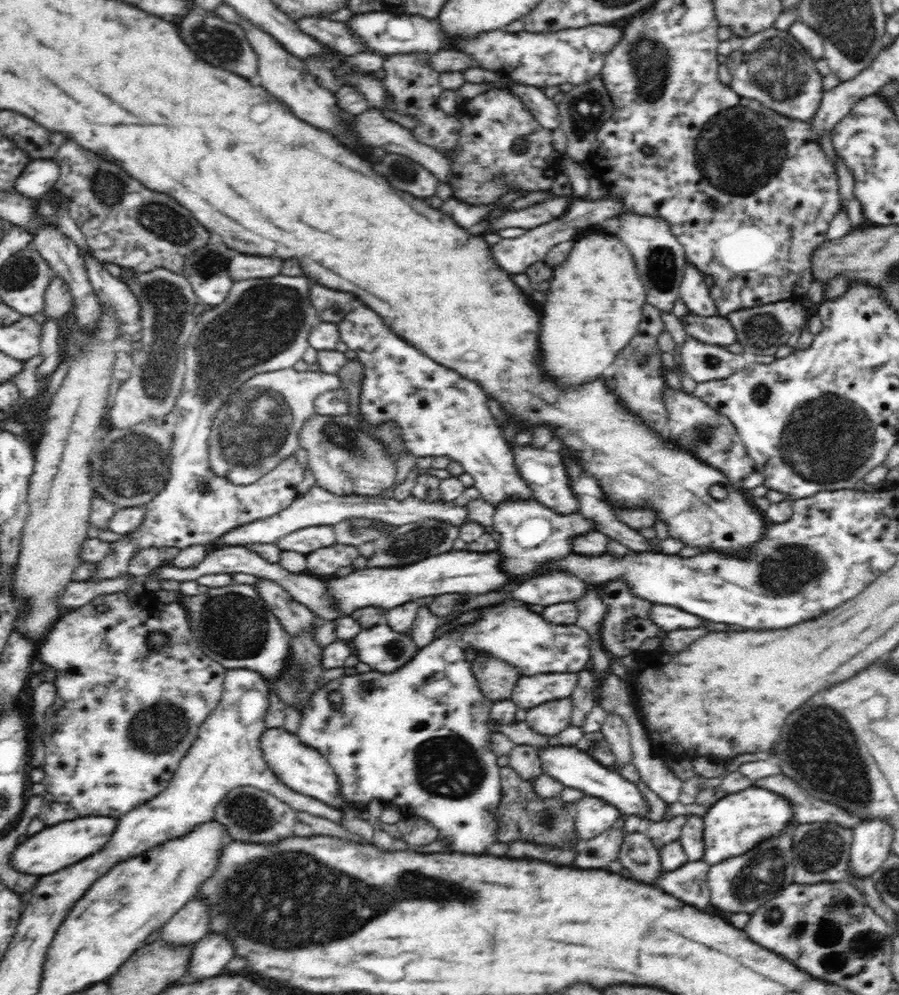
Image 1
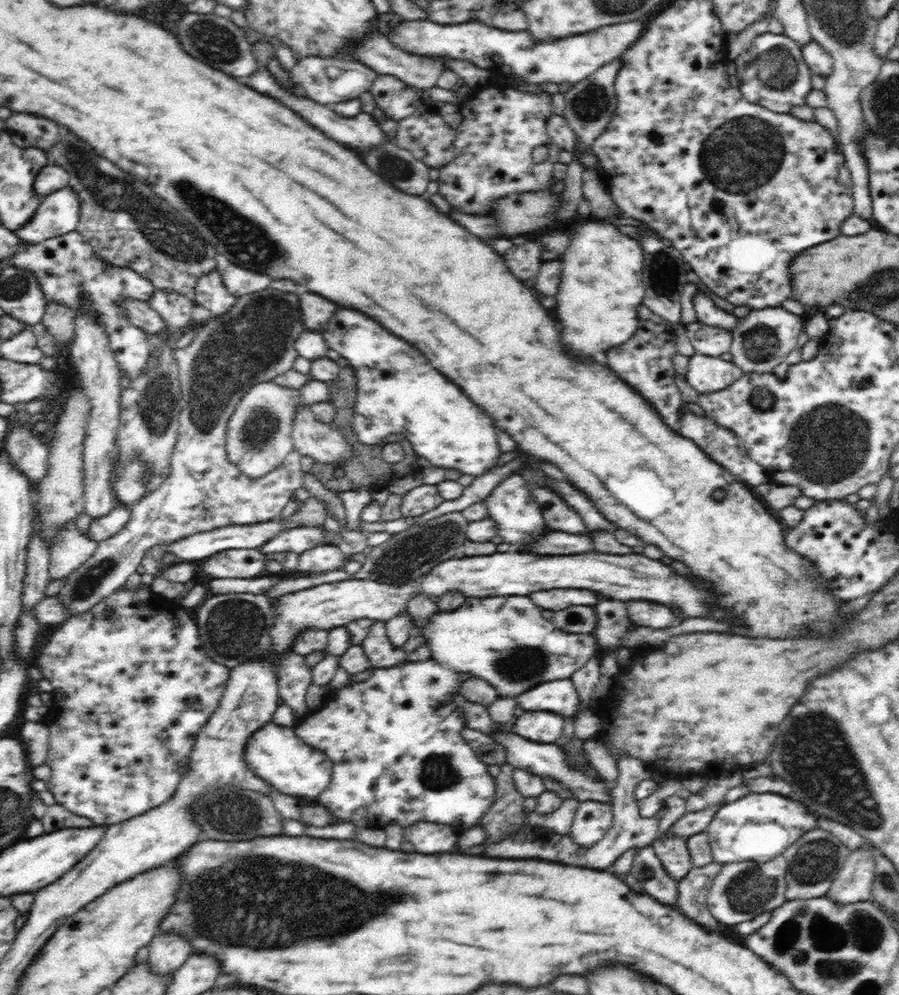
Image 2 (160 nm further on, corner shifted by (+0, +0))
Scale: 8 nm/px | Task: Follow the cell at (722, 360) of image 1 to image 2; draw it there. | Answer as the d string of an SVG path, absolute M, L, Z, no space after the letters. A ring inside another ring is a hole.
M695 353L688 358L686 379L699 394L708 394L728 388L743 373L743 370L732 361L724 361L719 356Z

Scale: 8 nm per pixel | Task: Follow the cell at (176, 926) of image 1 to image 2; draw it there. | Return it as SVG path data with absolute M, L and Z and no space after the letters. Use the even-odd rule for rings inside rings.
M155 936L148 945L150 956L147 962L154 974L172 975L192 954L192 948L186 940L178 936Z

